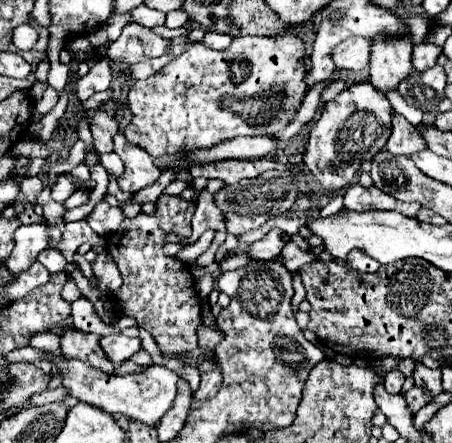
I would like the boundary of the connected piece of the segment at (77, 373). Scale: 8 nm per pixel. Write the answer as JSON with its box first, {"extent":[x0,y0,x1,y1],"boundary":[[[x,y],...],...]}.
{"extent":[58,355,176,427],"boundary":[[[64,355],[58,357],[58,369],[64,373],[64,387],[68,387],[68,395],[94,405],[106,413],[122,413],[134,421],[142,421],[148,427],[158,427],[160,419],[166,415],[166,411],[172,407],[176,399],[176,373],[150,365],[146,373],[140,375],[108,375],[98,369],[88,367],[86,363],[80,363],[78,359],[66,359]]]}

